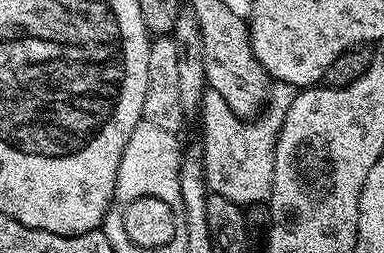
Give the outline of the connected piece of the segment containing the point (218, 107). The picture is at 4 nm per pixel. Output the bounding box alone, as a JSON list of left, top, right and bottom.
[199,81,294,207]

